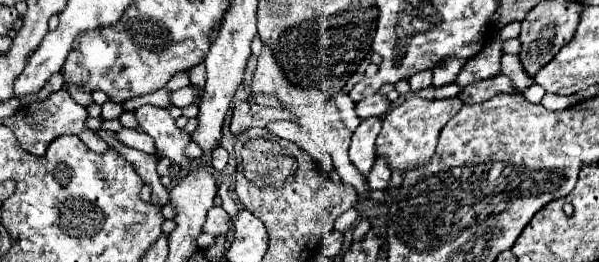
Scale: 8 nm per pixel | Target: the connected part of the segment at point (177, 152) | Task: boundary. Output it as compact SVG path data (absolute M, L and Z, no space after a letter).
M143 105L135 109L135 117L137 117L139 129L155 139L157 149L165 157L175 161L181 169L189 169L191 159L185 155L185 149L191 143L191 137L183 129L175 127L175 121L167 113L167 109Z

